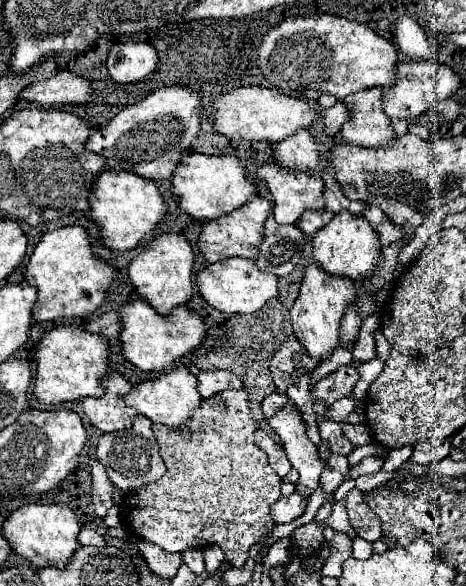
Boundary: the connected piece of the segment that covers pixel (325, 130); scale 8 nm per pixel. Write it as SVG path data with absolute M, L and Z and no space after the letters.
M336 102L332 108L324 110L320 116L320 124L322 124L322 134L324 136L336 136L340 126L346 122L348 118L348 110L342 102Z

